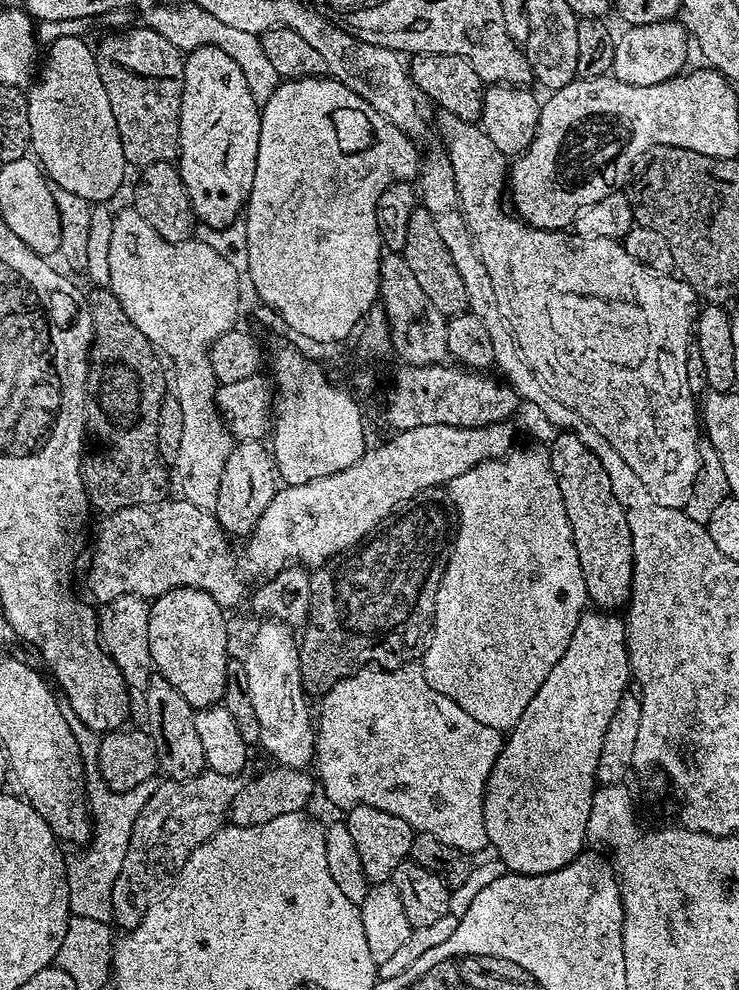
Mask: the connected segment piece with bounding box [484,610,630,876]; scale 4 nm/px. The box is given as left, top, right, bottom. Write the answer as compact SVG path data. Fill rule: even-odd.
M585 610L580 615L578 626L574 626L574 634L566 646L566 654L562 654L562 658L558 658L558 662L554 662L554 670L550 670L550 674L546 674L546 682L542 682L542 686L538 686L538 694L534 694L534 698L530 698L530 706L526 706L526 710L522 710L522 718L518 718L518 722L507 733L502 750L488 774L488 781L484 786L486 834L491 851L503 862L509 873L522 876L550 874L554 870L566 866L581 852L585 851L592 796L598 787L596 767L598 766L598 756L601 753L602 736L606 733L610 718L618 708L620 697L626 688L624 686L630 682L626 624L621 617L619 620L616 616L619 615L608 610Z

